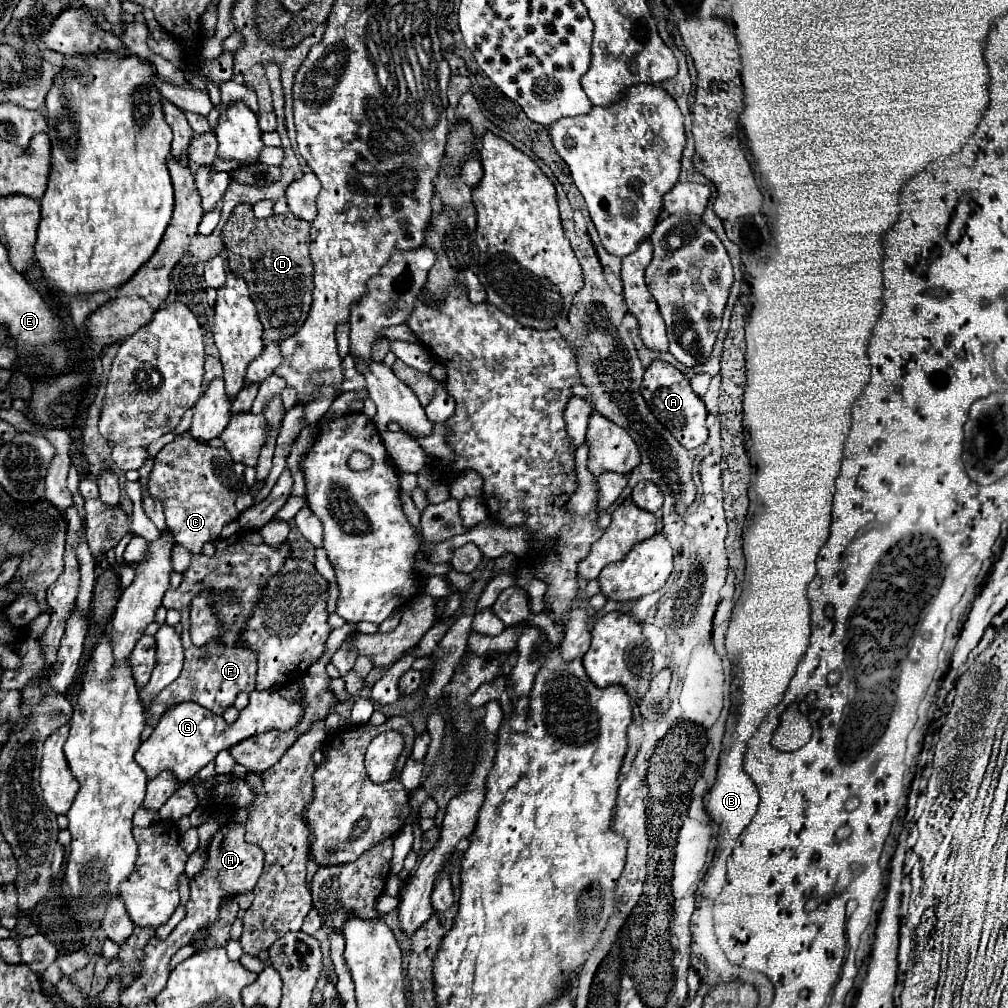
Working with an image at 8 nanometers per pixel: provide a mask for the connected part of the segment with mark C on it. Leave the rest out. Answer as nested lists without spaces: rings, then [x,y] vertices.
[[[189,433],[159,451],[149,475],[149,491],[163,503],[167,527],[189,553],[203,553],[203,545],[217,541],[221,529],[239,517],[235,501],[249,491],[243,471],[245,467],[235,463],[227,449],[199,445]]]

